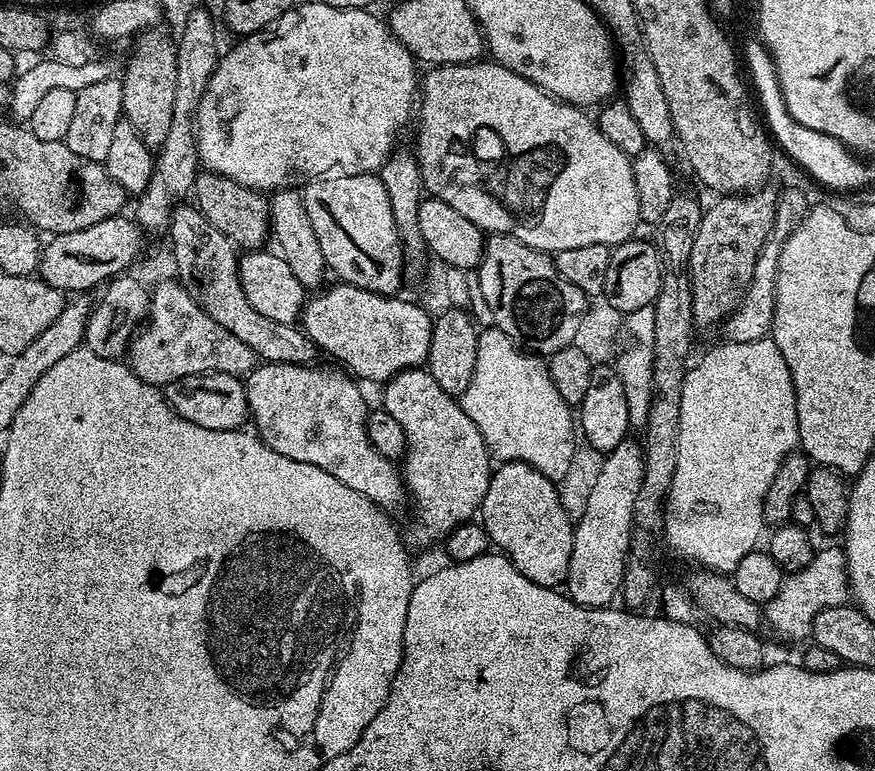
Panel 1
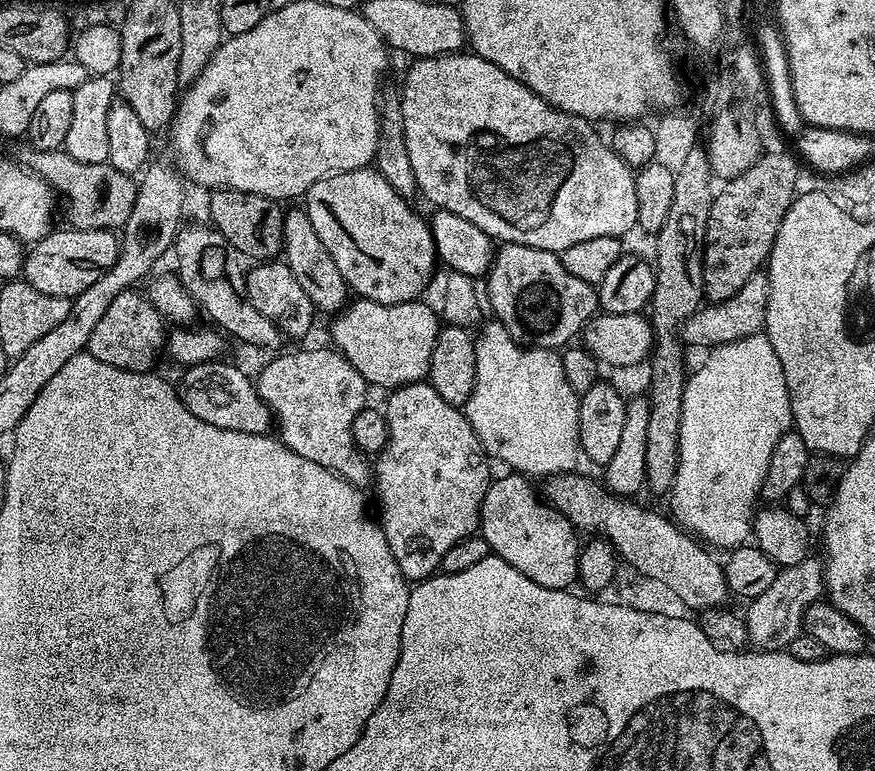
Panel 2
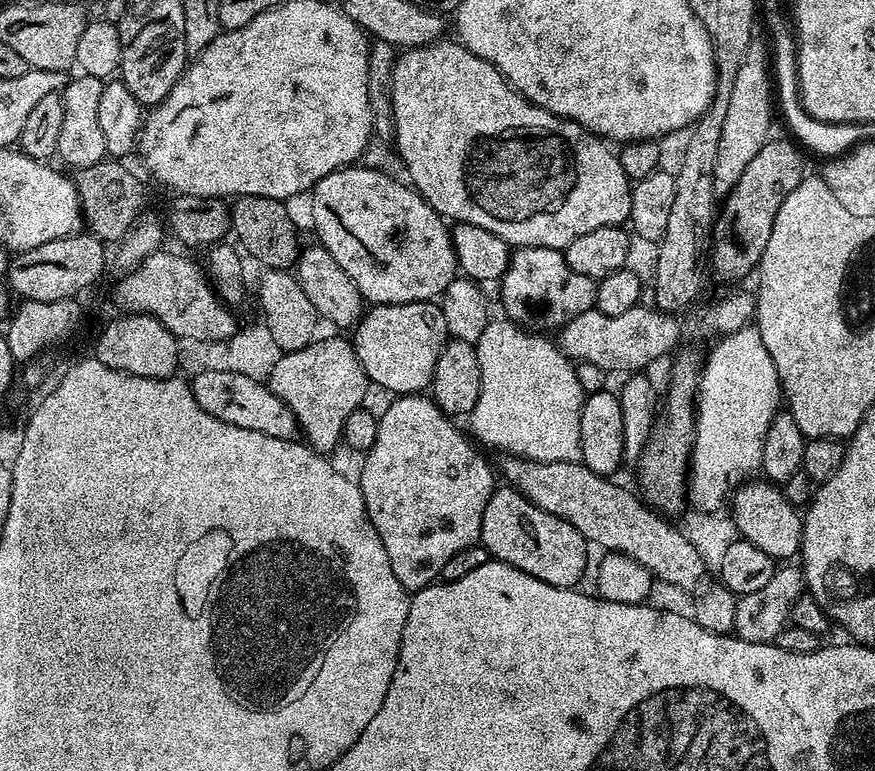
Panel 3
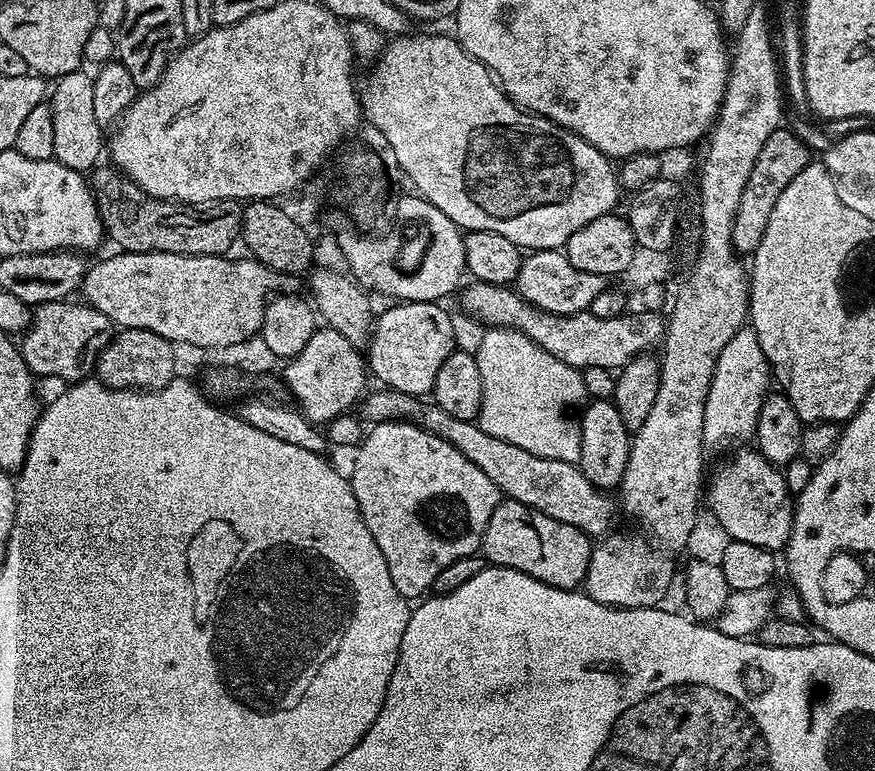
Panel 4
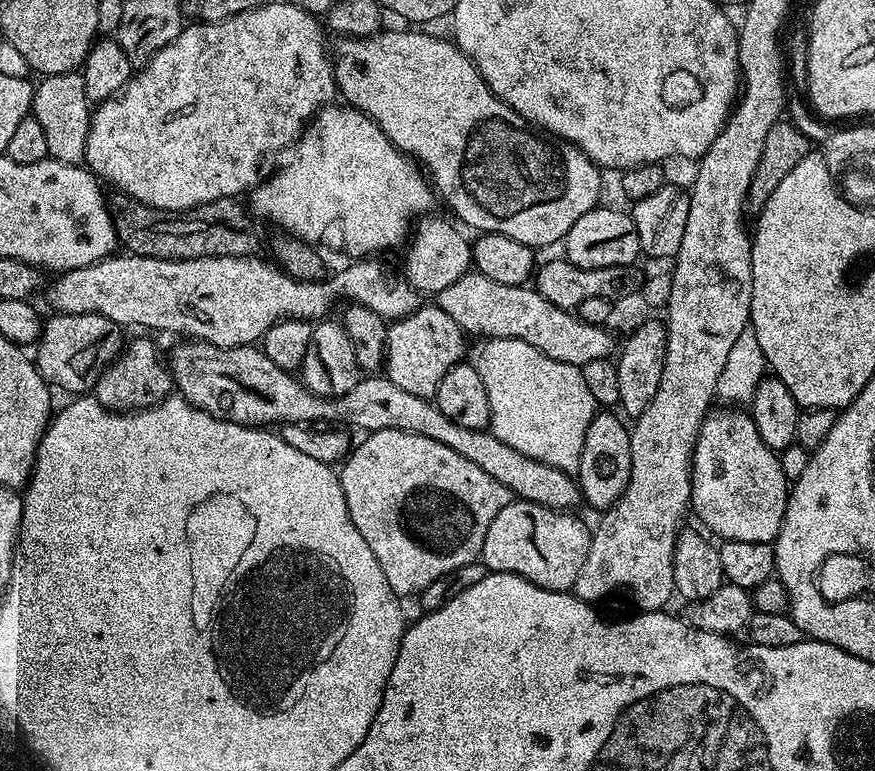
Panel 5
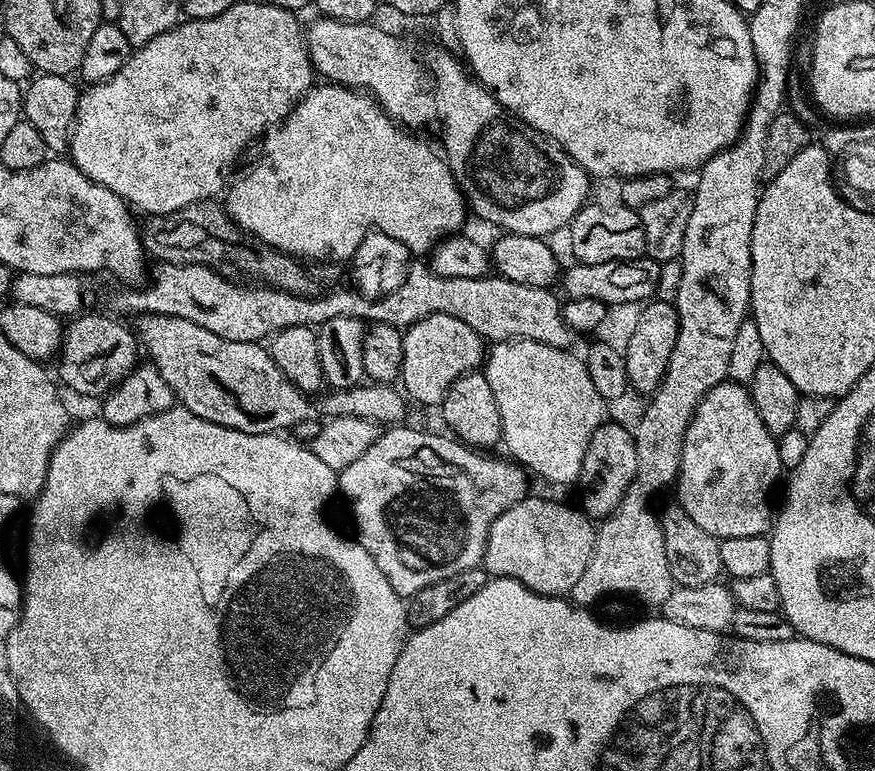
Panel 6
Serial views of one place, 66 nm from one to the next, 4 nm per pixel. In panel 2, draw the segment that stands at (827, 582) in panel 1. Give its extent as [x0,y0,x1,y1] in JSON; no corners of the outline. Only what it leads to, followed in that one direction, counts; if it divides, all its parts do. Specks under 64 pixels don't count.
[746,554,824,652]

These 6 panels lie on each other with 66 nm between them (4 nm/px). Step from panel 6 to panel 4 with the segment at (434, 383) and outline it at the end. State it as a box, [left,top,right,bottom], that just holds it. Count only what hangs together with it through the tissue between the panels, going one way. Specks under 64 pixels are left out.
[366,302,457,397]

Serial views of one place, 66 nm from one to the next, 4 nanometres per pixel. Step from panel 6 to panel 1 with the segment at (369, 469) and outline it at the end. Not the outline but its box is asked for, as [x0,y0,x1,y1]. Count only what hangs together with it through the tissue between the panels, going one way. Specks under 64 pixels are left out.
[382,367,494,544]

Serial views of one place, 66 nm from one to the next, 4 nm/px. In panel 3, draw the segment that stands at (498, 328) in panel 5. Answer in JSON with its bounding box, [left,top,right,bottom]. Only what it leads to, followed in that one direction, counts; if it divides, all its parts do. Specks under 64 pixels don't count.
[558,306,682,374]

